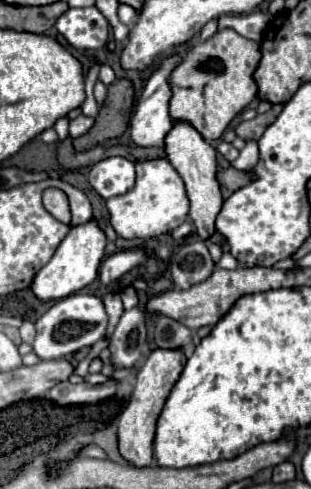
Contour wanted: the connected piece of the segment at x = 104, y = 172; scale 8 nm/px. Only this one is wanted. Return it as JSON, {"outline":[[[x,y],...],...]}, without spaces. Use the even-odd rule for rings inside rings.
{"outline":[[[110,157],[98,161],[88,175],[90,185],[104,197],[124,195],[134,187],[134,163],[124,157]]]}

